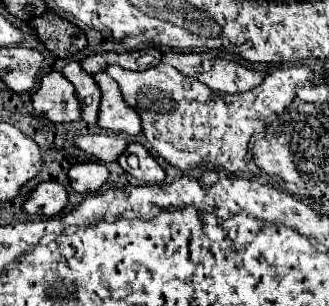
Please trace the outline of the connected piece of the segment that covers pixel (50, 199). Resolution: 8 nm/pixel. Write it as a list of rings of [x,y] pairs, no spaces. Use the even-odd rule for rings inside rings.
[[[40,182],[22,204],[26,214],[38,214],[38,216],[56,216],[62,212],[62,208],[68,202],[68,192],[58,182]]]

